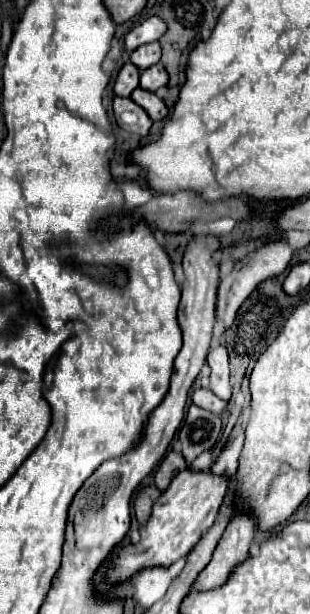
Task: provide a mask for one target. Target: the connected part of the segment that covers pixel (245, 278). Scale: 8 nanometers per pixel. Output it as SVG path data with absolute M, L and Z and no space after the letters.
M272 242L268 246L262 246L260 250L248 254L246 258L242 258L240 262L236 262L236 266L232 268L232 272L228 276L224 276L220 282L222 286L218 286L218 302L216 302L216 324L218 324L218 334L226 332L232 324L234 318L240 310L240 306L246 302L246 298L258 288L258 284L262 284L268 278L274 278L278 274L282 274L290 262L292 250L288 248L286 242Z

